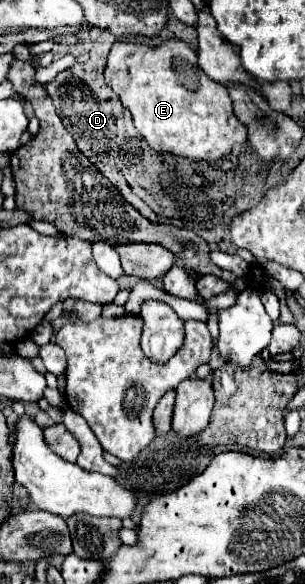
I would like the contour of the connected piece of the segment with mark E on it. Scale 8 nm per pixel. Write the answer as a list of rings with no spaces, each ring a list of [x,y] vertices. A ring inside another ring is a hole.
[[[171,39],[161,47],[147,47],[137,43],[115,43],[107,67],[105,79],[111,89],[121,97],[121,103],[133,115],[137,131],[145,137],[151,149],[159,153],[171,153],[179,157],[187,157],[193,161],[217,161],[231,153],[235,145],[243,145],[247,141],[247,129],[233,113],[231,97],[227,89],[219,83],[207,79],[207,75],[197,65],[197,53],[183,41]]]

